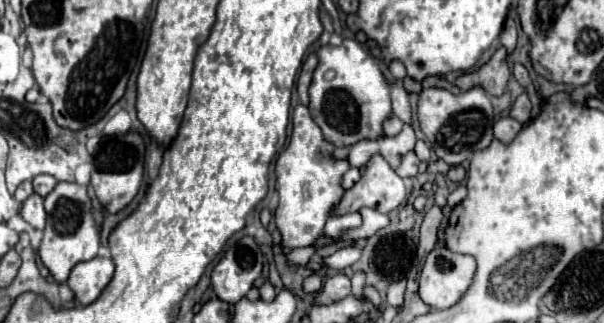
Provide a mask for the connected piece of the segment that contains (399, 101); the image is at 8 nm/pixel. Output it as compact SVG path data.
M390 79L390 97L392 97L392 111L406 123L412 121L410 117L410 103L408 103L408 93L404 91L404 87L396 81Z

